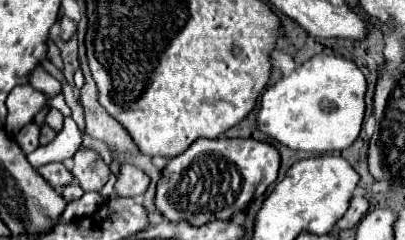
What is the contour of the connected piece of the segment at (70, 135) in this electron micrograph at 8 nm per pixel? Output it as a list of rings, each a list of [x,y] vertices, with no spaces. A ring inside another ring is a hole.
[[[65,117],[63,127],[55,135],[55,139],[47,145],[37,147],[33,153],[27,155],[27,159],[33,167],[41,167],[45,163],[55,163],[55,161],[63,163],[65,159],[73,157],[79,147],[81,147],[81,131],[77,129],[71,117]]]

